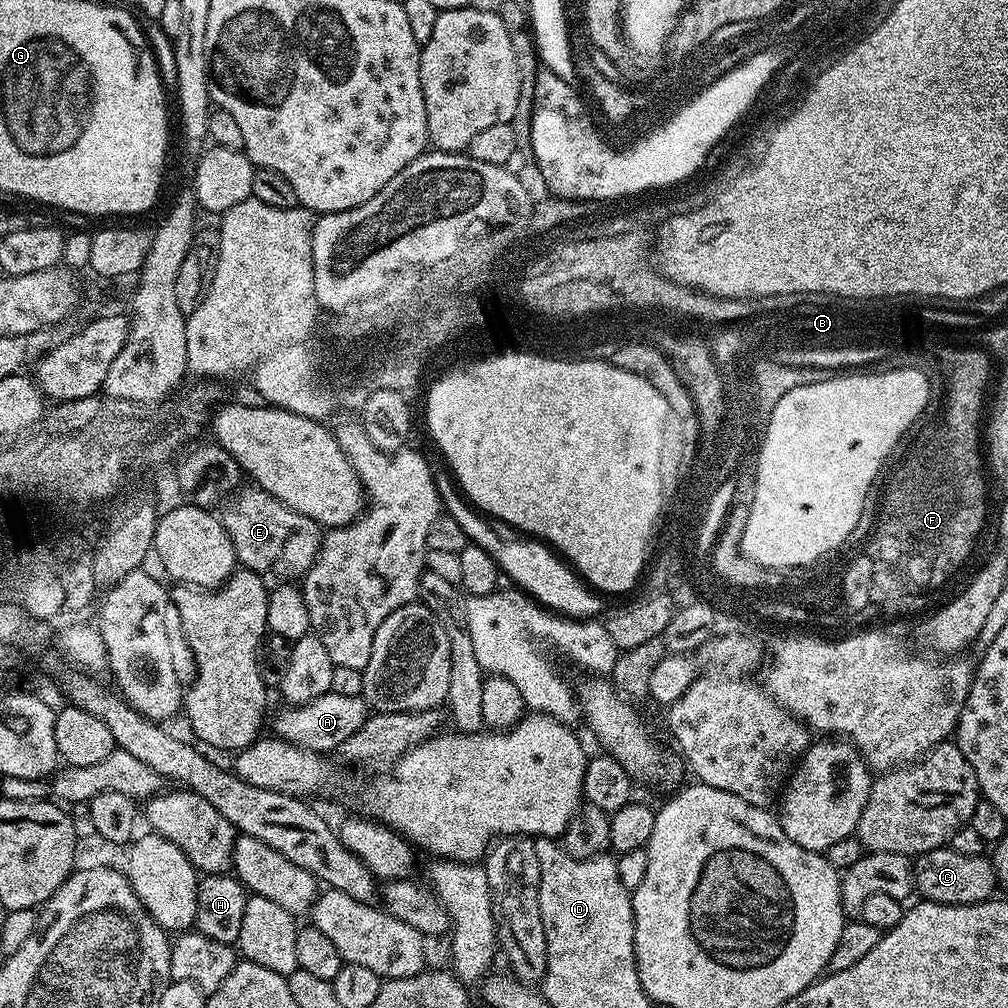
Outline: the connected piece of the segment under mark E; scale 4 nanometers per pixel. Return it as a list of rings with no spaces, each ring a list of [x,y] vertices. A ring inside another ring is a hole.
[[[246,488],[237,491],[223,505],[225,508],[224,512],[222,511],[224,529],[226,534],[230,534],[230,542],[236,551],[239,567],[261,574],[273,572],[274,575],[280,576],[276,578],[303,577],[320,552],[321,525],[298,514],[290,506],[278,502],[278,498],[260,488]]]

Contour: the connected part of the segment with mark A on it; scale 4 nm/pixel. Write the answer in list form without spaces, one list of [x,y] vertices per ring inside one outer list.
[[[332,691],[322,694],[318,698],[314,698],[314,702],[309,704],[298,704],[295,706],[284,706],[284,709],[277,714],[276,717],[271,717],[270,728],[272,728],[277,737],[286,742],[290,742],[299,748],[308,748],[311,752],[319,752],[321,754],[335,753],[342,746],[342,742],[346,742],[346,738],[350,738],[350,734],[355,734],[362,722],[366,722],[370,715],[368,703],[365,702],[363,695],[355,696],[354,698],[346,698],[346,694],[334,694]]]

